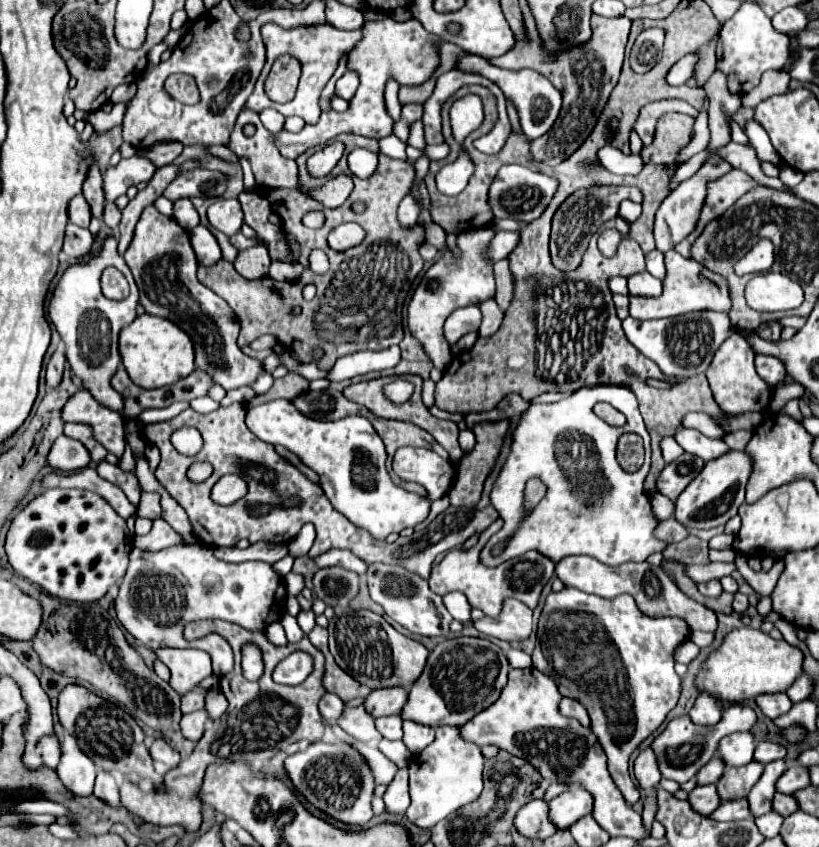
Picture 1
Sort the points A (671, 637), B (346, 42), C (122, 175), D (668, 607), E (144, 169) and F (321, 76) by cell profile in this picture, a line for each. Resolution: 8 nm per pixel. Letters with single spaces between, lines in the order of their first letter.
A
B F
C E
D

